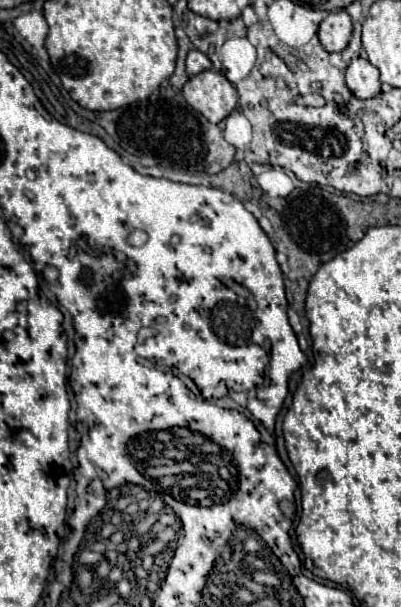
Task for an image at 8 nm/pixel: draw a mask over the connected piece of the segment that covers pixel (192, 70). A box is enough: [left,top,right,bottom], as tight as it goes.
[186,49,212,75]

